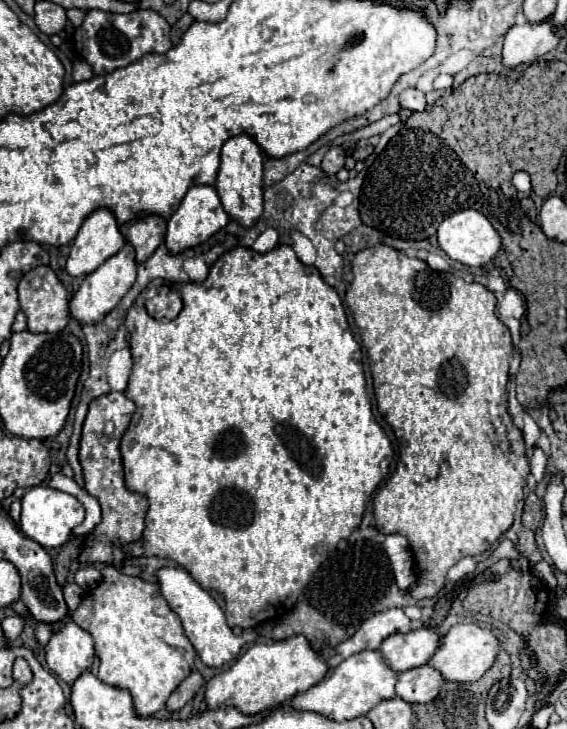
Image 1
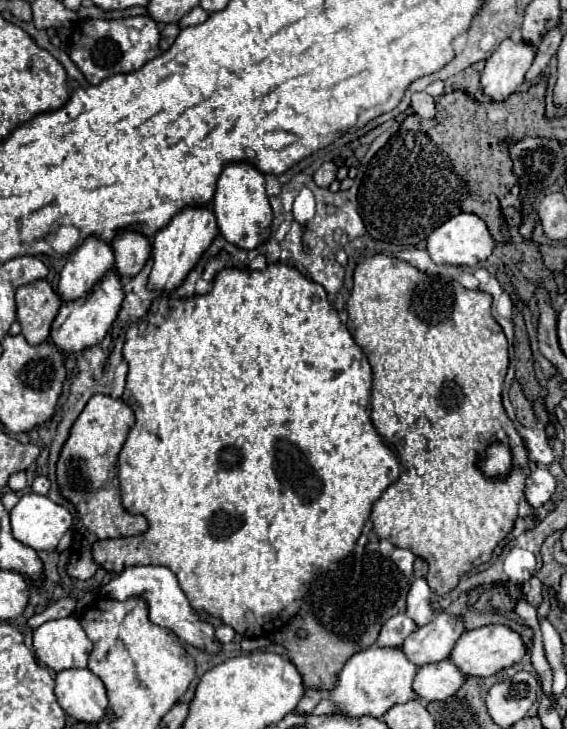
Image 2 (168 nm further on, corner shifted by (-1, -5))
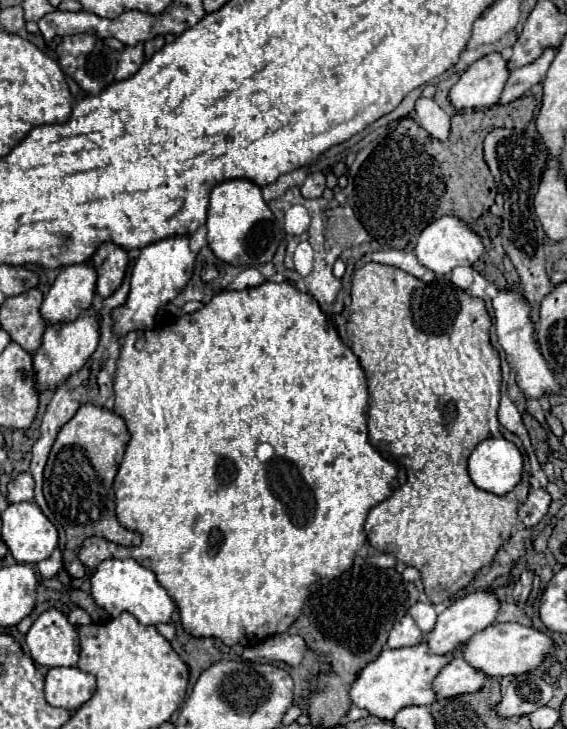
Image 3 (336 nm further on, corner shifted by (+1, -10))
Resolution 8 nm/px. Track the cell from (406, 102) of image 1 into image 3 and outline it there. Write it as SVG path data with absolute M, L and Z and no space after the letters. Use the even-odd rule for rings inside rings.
M430 98L416 100L416 116L420 126L436 140L446 140L450 134L450 116Z

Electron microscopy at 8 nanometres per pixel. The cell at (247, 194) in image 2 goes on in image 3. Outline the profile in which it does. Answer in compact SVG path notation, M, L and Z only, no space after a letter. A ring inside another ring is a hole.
M244 178L226 180L212 190L206 228L210 250L216 254L216 258L232 266L248 268L250 264L268 264L282 240L280 224L268 204L262 200L260 186Z

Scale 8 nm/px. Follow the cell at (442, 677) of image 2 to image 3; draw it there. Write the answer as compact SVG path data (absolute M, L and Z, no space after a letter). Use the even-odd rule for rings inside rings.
M456 654L456 658L446 668L442 668L440 676L436 676L434 688L438 696L452 698L464 692L474 694L482 690L486 680L488 680L488 674L484 674L482 670L474 670L460 654Z

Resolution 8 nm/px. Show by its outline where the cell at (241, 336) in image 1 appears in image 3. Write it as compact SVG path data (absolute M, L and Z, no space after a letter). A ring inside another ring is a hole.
M264 282L256 288L240 292L218 292L210 304L202 306L198 312L180 316L171 323L164 325L162 330L130 332L124 338L114 380L114 412L124 418L130 434L124 460L114 480L116 518L124 528L138 532L142 542L128 552L126 546L90 536L81 546L78 558L88 568L94 568L100 560L108 558L134 558L140 566L156 574L158 584L176 602L180 622L188 634L194 638L218 638L226 646L254 646L264 638L282 634L290 628L290 624L300 616L310 594L310 586L316 580L334 580L352 568L356 550L366 542L366 516L372 506L386 500L398 486L398 470L368 442L368 416L364 414L368 410L368 388L364 370L360 368L354 352L340 340L330 318L320 312L316 298L306 292L298 292L290 282Z

